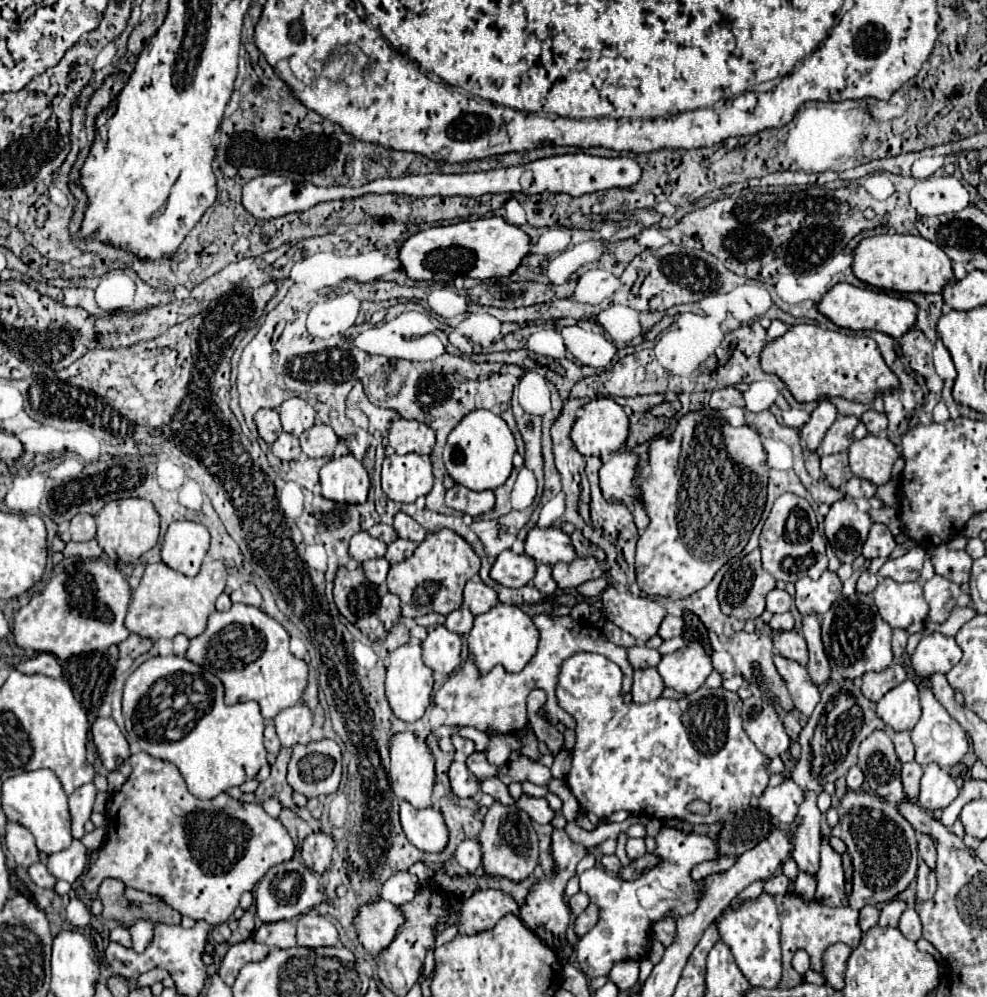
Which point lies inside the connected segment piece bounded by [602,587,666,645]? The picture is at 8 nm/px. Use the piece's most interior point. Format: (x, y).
(640, 616)

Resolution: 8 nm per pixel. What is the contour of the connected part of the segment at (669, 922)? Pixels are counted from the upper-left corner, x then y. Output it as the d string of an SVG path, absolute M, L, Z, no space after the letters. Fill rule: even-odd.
M666 917L658 923L654 923L654 937L658 941L662 941L662 945L670 945L674 939L674 933L676 933L676 925L674 925L672 917Z

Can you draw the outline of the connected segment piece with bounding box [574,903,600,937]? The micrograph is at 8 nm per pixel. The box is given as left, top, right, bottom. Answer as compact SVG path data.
M590 903L590 905L586 907L586 911L584 911L582 915L578 915L578 919L576 919L576 923L574 923L574 931L576 931L576 935L578 935L578 937L586 935L586 933L598 923L598 915L600 915L598 905Z

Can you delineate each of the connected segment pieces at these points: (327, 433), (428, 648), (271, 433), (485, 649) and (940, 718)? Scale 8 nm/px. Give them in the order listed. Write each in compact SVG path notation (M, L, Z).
M316 423L300 435L300 447L308 457L332 457L336 443L336 433L324 423Z
M444 625L428 629L428 637L422 641L426 667L444 677L450 675L460 665L460 645L460 635L448 631Z
M260 409L254 415L254 423L258 427L258 435L270 445L274 443L274 439L282 433L282 425L280 425L280 417L276 409Z
M498 603L488 613L474 617L474 627L468 633L468 647L470 647L470 655L474 655L478 669L482 673L490 671L496 663L504 665L506 671L516 673L522 671L526 663L534 657L538 647L538 631L532 619L520 607Z
M918 681L918 691L920 691L920 701L922 701L922 717L916 723L916 727L910 731L912 743L916 747L916 761L920 765L926 765L926 763L934 761L944 769L952 767L968 753L968 747L970 747L968 745L968 735L960 727L960 723L956 719L952 719L948 715L948 711L938 703L938 699L930 691L930 687L926 687L924 681Z

